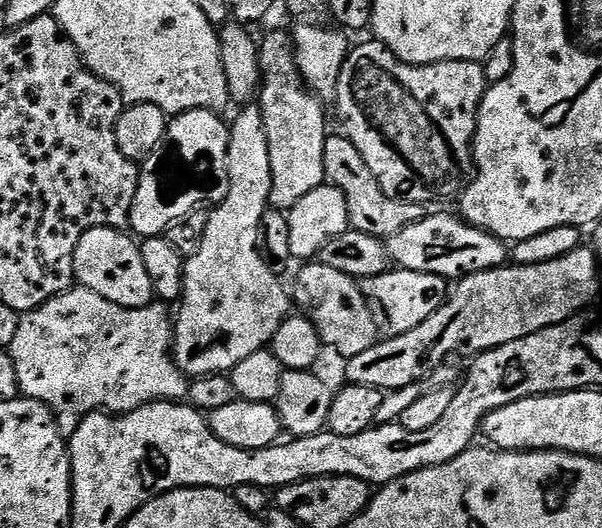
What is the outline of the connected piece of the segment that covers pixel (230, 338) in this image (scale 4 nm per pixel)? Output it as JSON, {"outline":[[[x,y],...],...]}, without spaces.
{"outline":[[[247,104],[229,125],[229,192],[209,213],[209,225],[205,228],[205,240],[201,248],[183,267],[183,297],[178,303],[179,315],[173,318],[171,353],[184,375],[192,379],[206,374],[227,374],[245,356],[264,349],[275,335],[285,317],[283,290],[275,279],[276,271],[268,266],[259,251],[259,225],[261,216],[271,206],[273,172],[269,168],[269,136],[265,132],[265,120],[257,104]]]}

